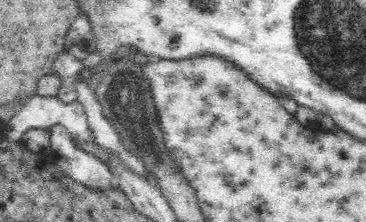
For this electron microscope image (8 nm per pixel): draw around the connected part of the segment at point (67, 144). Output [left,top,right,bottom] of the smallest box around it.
[50,124,119,191]

